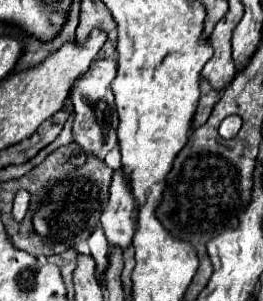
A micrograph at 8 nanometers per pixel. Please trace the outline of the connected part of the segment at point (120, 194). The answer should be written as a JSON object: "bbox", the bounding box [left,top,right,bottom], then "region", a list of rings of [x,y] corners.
{"bbox":[101,169,135,251],"region":[[[121,169],[113,173],[109,205],[101,215],[101,227],[107,237],[107,243],[125,251],[131,245],[131,237],[135,233],[135,225],[131,221],[131,213],[135,209],[135,201],[131,197],[131,189]]]}

